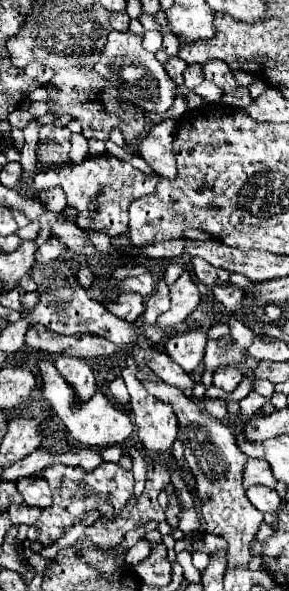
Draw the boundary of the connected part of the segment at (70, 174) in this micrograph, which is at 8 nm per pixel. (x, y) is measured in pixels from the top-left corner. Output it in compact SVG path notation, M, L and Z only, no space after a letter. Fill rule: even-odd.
M101 155L101 157L89 157L79 165L63 165L57 169L41 169L33 177L33 191L39 195L41 189L49 187L59 187L67 195L67 205L75 207L79 211L77 215L77 225L79 227L89 227L95 231L101 231L109 237L119 237L127 233L127 223L129 223L129 205L143 195L149 195L155 191L159 177L147 177L139 169L135 169L127 161L119 161L117 157L111 155ZM97 199L97 215L89 215L89 201Z

